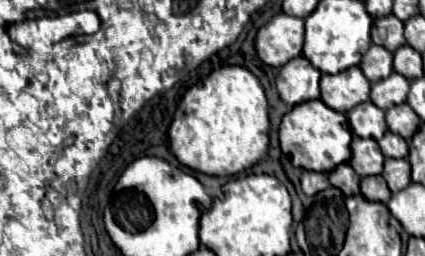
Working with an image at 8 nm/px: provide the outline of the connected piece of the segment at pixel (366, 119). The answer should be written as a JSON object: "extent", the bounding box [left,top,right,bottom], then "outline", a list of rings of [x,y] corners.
{"extent":[347,101,387,141],"outline":[[[365,101],[363,105],[357,105],[355,109],[351,109],[347,113],[347,119],[353,133],[359,137],[371,137],[379,141],[379,137],[383,137],[383,133],[387,131],[385,111],[373,105],[371,101]]]}

